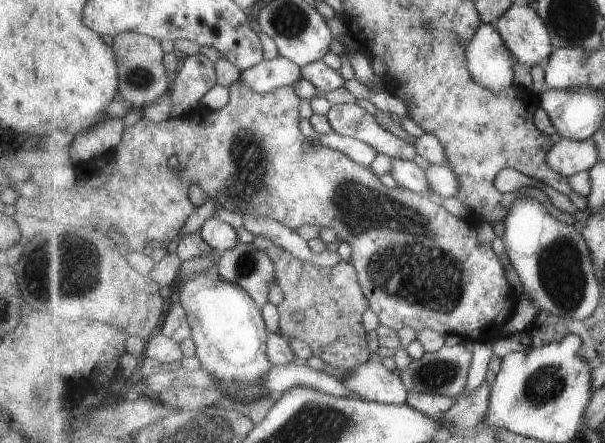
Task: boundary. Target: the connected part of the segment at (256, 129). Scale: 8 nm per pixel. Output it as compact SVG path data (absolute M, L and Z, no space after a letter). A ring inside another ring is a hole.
M235 82L229 87L230 100L229 104L219 110L207 110L203 106L191 111L185 118L167 119L162 122L150 122L147 118L142 117L135 125L131 126L124 133L121 145L112 154L104 155L103 157L93 158L91 161L79 163L72 176L66 177L65 186L68 195L68 206L66 212L72 215L79 224L83 224L83 220L88 220L93 223L95 228L100 229L100 233L107 233L112 228L121 235L124 239L123 244L131 250L131 252L142 252L142 250L150 243L167 242L167 245L179 234L181 227L185 224L185 220L192 213L194 207L188 201L189 190L191 186L198 182L202 190L212 196L216 203L241 216L245 214L253 214L257 218L273 218L281 224L285 224L292 230L298 229L303 225L317 225L320 227L334 229L338 235L338 242L346 240L352 247L351 263L359 272L361 286L363 286L365 296L370 301L370 308L376 313L380 320L380 324L394 329L395 331L409 326L415 332L423 331L424 329L432 329L440 334L459 334L466 340L472 342L477 341L495 341L503 336L503 327L505 322L512 316L517 302L519 302L520 294L511 286L511 282L507 280L507 272L503 268L503 262L497 254L492 243L479 242L479 232L472 218L457 218L453 216L449 210L443 208L440 203L437 203L427 195L409 191L404 187L387 188L379 176L373 174L370 166L357 164L343 154L339 150L324 148L323 146L313 146L313 142L301 132L301 116L299 116L299 104L301 98L297 95L293 85L277 88L272 92L255 92L251 86L247 86L245 82ZM175 154L181 160L181 164L177 170L171 170L166 166L169 156Z

